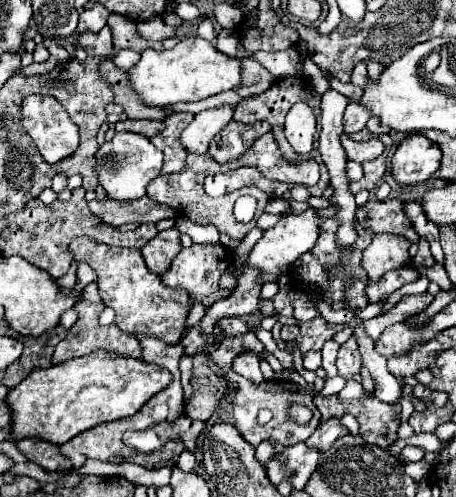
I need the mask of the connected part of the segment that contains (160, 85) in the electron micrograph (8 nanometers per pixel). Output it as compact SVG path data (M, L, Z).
M191 37L179 41L173 49L145 49L139 63L135 63L127 75L129 87L145 105L167 105L179 101L199 101L237 87L241 79L241 67L239 59L231 59L219 53L209 41L201 37Z

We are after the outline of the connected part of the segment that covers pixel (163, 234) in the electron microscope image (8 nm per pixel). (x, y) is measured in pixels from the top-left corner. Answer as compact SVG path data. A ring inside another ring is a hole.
M173 227L171 231L159 231L151 241L147 241L141 247L143 259L151 273L161 275L165 269L169 269L171 259L181 251L179 243L179 231Z

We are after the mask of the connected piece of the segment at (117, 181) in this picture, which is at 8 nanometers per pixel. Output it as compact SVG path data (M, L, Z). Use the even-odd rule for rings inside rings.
M129 131L115 133L113 139L105 141L95 153L95 173L99 185L115 201L129 203L145 197L147 185L161 173L161 169L163 169L163 153L149 141L149 137L139 133L129 133ZM103 157L109 157L109 161L103 163Z

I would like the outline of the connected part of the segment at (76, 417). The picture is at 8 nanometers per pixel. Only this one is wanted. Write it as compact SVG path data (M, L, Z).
M107 351L69 359L49 369L33 369L7 395L7 407L11 411L11 441L39 437L43 441L57 439L53 443L63 445L99 423L129 417L169 383L171 373L167 369Z

